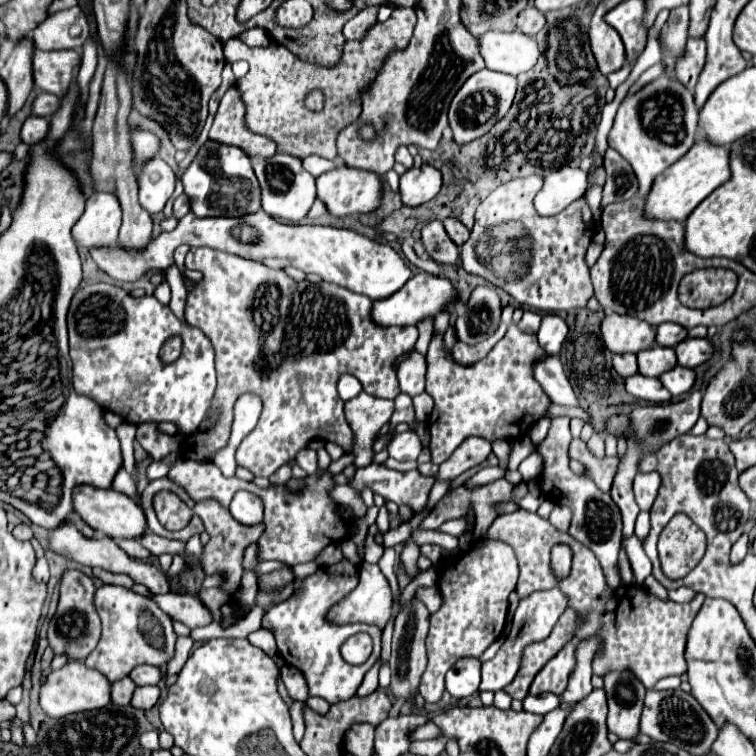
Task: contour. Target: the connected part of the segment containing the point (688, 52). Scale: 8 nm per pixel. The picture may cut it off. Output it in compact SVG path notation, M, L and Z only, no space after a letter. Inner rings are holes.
M688 37L684 53L676 59L674 75L680 79L680 83L694 89L698 75L704 67L704 61L706 61L706 41L704 41L704 37Z

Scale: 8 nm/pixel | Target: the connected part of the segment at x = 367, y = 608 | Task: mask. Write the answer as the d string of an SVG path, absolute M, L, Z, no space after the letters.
M364 563L360 567L360 583L330 609L327 619L339 625L366 623L384 629L390 619L390 607L392 591L386 577L378 565Z

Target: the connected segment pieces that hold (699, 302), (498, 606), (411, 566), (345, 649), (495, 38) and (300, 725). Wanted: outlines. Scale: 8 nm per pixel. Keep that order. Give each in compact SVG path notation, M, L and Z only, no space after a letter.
M698 269L680 281L678 297L686 307L705 309L725 302L736 285L738 277L730 269Z
M488 541L484 547L466 551L438 569L438 589L444 597L444 605L430 615L426 639L428 665L418 687L426 703L440 701L444 693L444 675L458 659L480 657L488 645L500 637L506 625L508 595L518 581L518 561L512 547L502 541Z
M408 539L408 541L404 543L402 553L400 553L400 561L404 563L404 567L408 569L408 573L412 575L412 579L420 573L420 571L418 571L418 565L416 565L418 557L420 557L420 549L416 547L416 543L414 543L412 539Z
M366 633L352 635L350 639L344 641L344 645L340 647L340 653L342 653L346 663L362 665L372 653L372 639L370 639L370 635L366 635Z
M488 31L480 37L480 55L486 61L486 67L492 71L508 73L508 75L520 75L524 71L530 71L538 57L538 45L534 37L528 37L520 31L512 33L496 33Z
M294 701L292 705L290 705L290 717L292 717L292 723L294 723L294 739L296 741L302 741L302 737L304 737L304 729L306 729L306 725L304 725L304 701Z

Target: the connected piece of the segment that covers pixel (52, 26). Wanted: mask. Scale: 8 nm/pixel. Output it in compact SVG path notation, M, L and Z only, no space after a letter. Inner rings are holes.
M80 7L52 13L32 33L34 47L42 51L80 49L86 43L86 39L88 39L88 23ZM74 27L78 27L80 33L74 33L72 31Z

